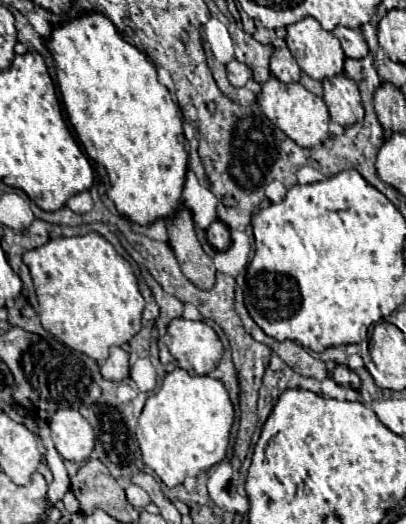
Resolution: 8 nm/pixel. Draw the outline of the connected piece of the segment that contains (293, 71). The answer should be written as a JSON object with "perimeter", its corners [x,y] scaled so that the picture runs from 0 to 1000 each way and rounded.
{"perimeter":[[[707,90],[672,97],[672,105],[667,105],[667,139],[672,139],[672,147],[682,147],[702,158],[736,155],[741,132],[736,132],[727,109],[717,105],[717,97]]]}

